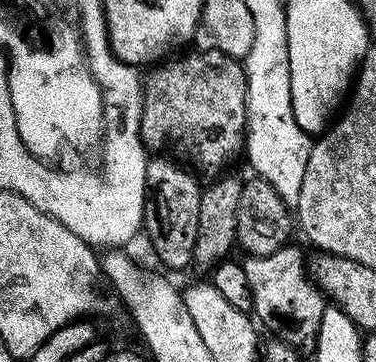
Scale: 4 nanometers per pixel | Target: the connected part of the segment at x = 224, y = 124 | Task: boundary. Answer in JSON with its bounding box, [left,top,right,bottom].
[140,49,247,175]

